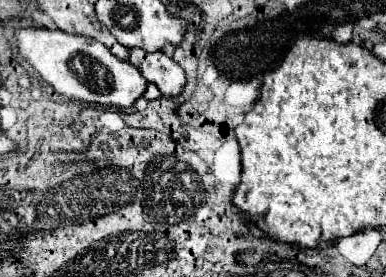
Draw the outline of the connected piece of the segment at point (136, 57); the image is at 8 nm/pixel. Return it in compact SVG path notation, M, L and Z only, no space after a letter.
M131 48L129 62L139 66L147 82L157 84L163 96L177 96L185 86L183 68L163 52L145 52L141 48Z

